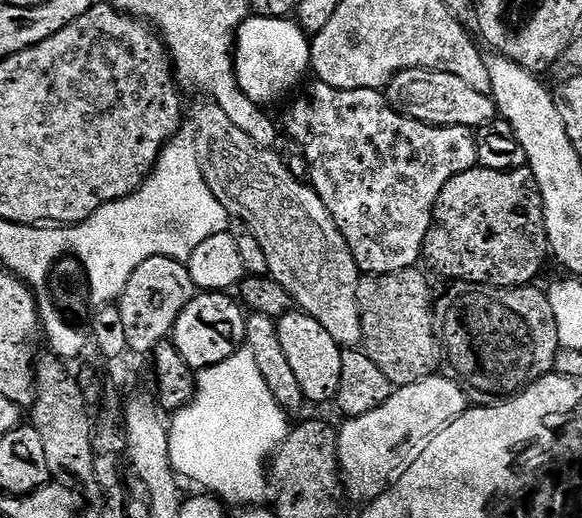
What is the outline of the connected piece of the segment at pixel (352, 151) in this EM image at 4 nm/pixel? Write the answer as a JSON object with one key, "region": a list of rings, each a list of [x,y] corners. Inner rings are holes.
{"region":[[[315,81],[286,114],[285,133],[295,138],[306,157],[308,182],[340,228],[363,275],[387,274],[419,265],[422,245],[434,219],[434,205],[448,180],[478,166],[475,131],[468,126],[430,126],[384,104],[382,90],[341,90]]]}

